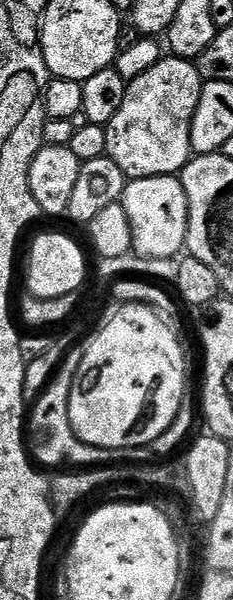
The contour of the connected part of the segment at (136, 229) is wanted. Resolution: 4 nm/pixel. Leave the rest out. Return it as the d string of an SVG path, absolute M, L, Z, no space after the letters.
M178 176L128 180L123 186L121 204L127 216L131 247L136 254L139 252L143 257L174 258L180 252L178 249L181 249L181 238L185 233L185 198L183 183Z

